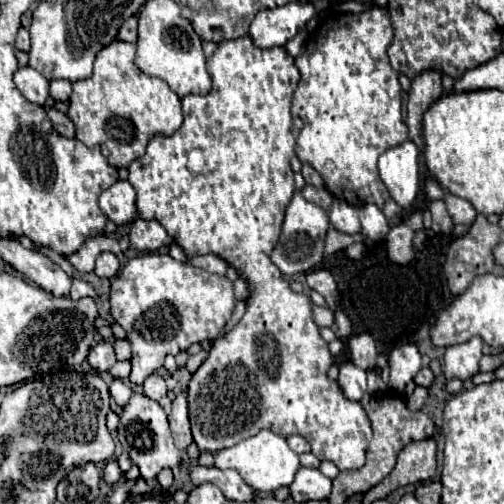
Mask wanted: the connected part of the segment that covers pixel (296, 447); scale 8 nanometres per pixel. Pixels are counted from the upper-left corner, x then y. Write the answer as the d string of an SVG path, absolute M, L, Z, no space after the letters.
M288 436L286 438L288 446L296 452L296 454L302 454L302 452L310 452L310 444L302 438L302 436Z

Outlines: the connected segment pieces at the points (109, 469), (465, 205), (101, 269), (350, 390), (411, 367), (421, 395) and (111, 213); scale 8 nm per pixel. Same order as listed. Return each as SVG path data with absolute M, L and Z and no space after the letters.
M110 460L106 466L104 466L104 480L108 486L114 486L116 482L122 480L122 470L118 468L118 462L116 460Z
M446 194L444 202L454 224L472 224L476 220L476 208L468 200L454 194Z
M102 252L102 254L96 258L94 274L100 276L100 278L114 278L114 276L118 274L118 268L120 268L118 258L116 258L112 252Z
M352 362L340 364L338 384L344 390L344 396L350 400L360 400L366 392L366 370L356 368Z
M402 344L390 352L390 382L388 386L396 392L402 392L404 386L420 370L420 352L416 344Z
M416 386L413 394L407 400L407 406L413 411L420 410L428 397L428 388Z
M118 180L100 194L100 210L116 226L130 224L136 218L136 192L128 180Z

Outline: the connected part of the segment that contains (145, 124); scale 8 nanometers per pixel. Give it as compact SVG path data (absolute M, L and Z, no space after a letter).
M114 40L106 48L102 48L94 60L94 74L88 80L80 80L72 84L72 96L68 100L68 118L76 126L76 138L84 142L88 148L100 146L102 154L114 168L128 168L130 162L144 156L146 144L154 134L172 134L182 124L182 110L180 98L170 90L170 86L154 76L144 74L134 64L136 46L128 42Z

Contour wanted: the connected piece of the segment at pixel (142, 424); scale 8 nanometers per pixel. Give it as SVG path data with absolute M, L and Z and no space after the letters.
M132 392L128 402L122 406L120 424L118 424L118 440L122 448L128 450L132 462L140 468L140 474L144 480L156 478L156 474L162 468L174 468L174 464L178 464L182 456L182 452L172 442L166 412L156 400L150 400L142 392Z

